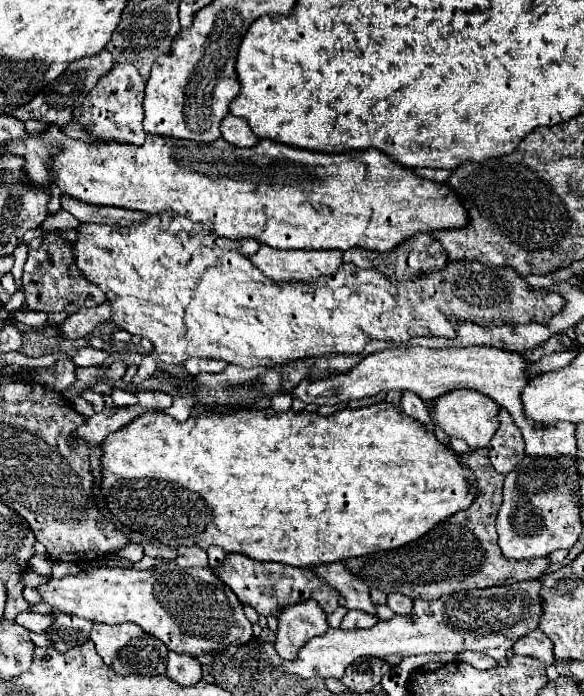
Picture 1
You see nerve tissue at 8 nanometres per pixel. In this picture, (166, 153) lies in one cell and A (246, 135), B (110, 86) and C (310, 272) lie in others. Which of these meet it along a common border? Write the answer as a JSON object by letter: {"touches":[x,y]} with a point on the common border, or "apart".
{"A":{"touches":[238,146]},"B":{"touches":[109,141]},"C":{"touches":[301,249]}}

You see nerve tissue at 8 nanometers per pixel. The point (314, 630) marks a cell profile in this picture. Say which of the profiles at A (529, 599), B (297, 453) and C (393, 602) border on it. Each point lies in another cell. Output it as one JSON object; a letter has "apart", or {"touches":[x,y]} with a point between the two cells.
{"A":{"touches":[299,649]},"B":"apart","C":"apart"}

